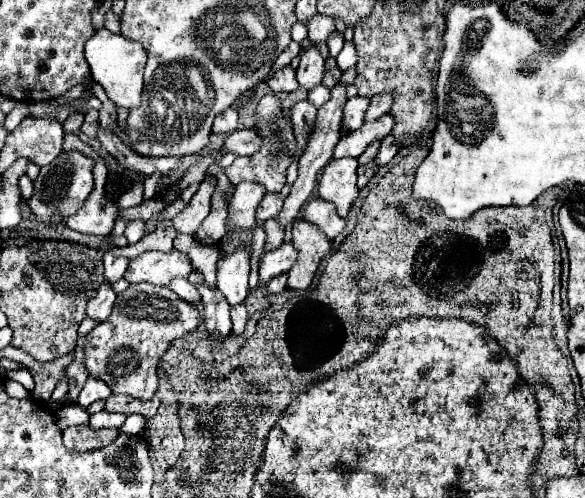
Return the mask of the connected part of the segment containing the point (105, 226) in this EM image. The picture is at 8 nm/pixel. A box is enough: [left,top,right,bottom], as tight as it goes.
[64,144,120,236]

